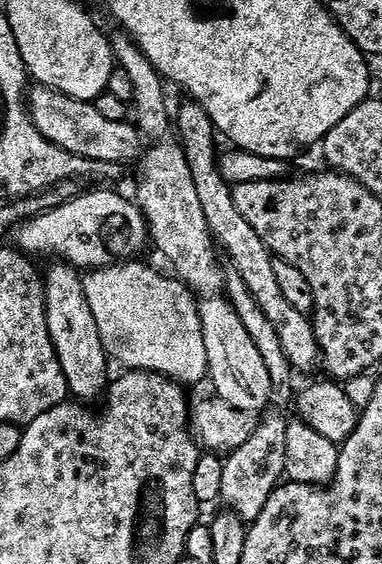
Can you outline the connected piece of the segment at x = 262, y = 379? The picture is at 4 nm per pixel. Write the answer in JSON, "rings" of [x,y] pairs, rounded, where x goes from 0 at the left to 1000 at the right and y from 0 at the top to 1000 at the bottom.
{"rings":[[[568,520],[526,528],[518,543],[529,605],[539,612],[545,642],[539,665],[547,674],[555,670],[555,686],[565,691],[558,693],[563,706],[613,718],[613,725],[662,732],[688,730],[702,706],[717,699],[717,688],[675,617],[665,612],[665,605],[654,605],[654,590],[644,590],[644,576],[623,569],[623,555],[584,521]]]}

